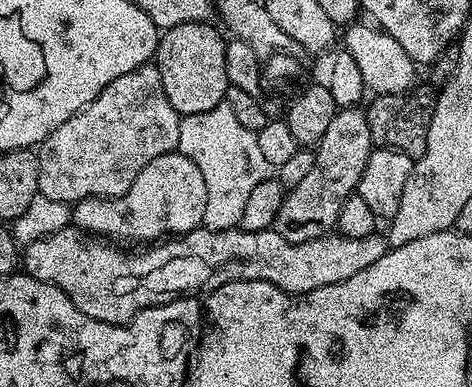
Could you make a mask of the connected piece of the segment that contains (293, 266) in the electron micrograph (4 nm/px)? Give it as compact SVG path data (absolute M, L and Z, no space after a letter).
M71 225L60 229L60 233L52 233L50 237L40 237L40 241L25 244L20 251L20 267L31 279L50 283L60 289L66 294L68 301L72 301L72 305L80 309L80 313L101 323L125 325L133 315L146 307L159 307L172 303L175 299L194 297L207 288L215 291L232 281L264 281L280 288L287 295L306 295L312 289L348 281L348 277L360 273L360 269L376 265L376 261L380 261L380 257L384 257L388 250L385 238L378 233L368 237L344 237L331 233L316 237L316 241L293 243L284 241L284 237L280 237L280 233L273 229L262 232L246 232L241 229L209 231L203 226L165 241L155 242L145 248L147 251L117 251L109 245L114 246L109 242L87 237L78 227Z

